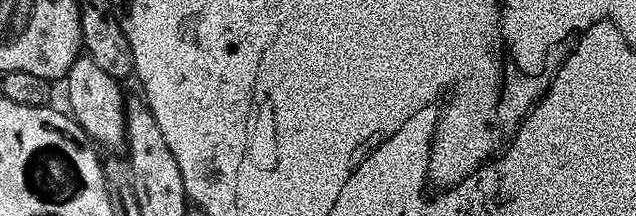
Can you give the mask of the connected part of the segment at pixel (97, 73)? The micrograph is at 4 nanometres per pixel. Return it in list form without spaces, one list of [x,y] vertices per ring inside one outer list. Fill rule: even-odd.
[[[82,54],[70,66],[66,77],[68,84],[68,108],[73,120],[89,140],[97,145],[105,144],[108,148],[123,149],[126,144],[127,120],[124,117],[126,94],[123,93],[121,81],[115,80],[106,70],[98,67],[91,56]]]

